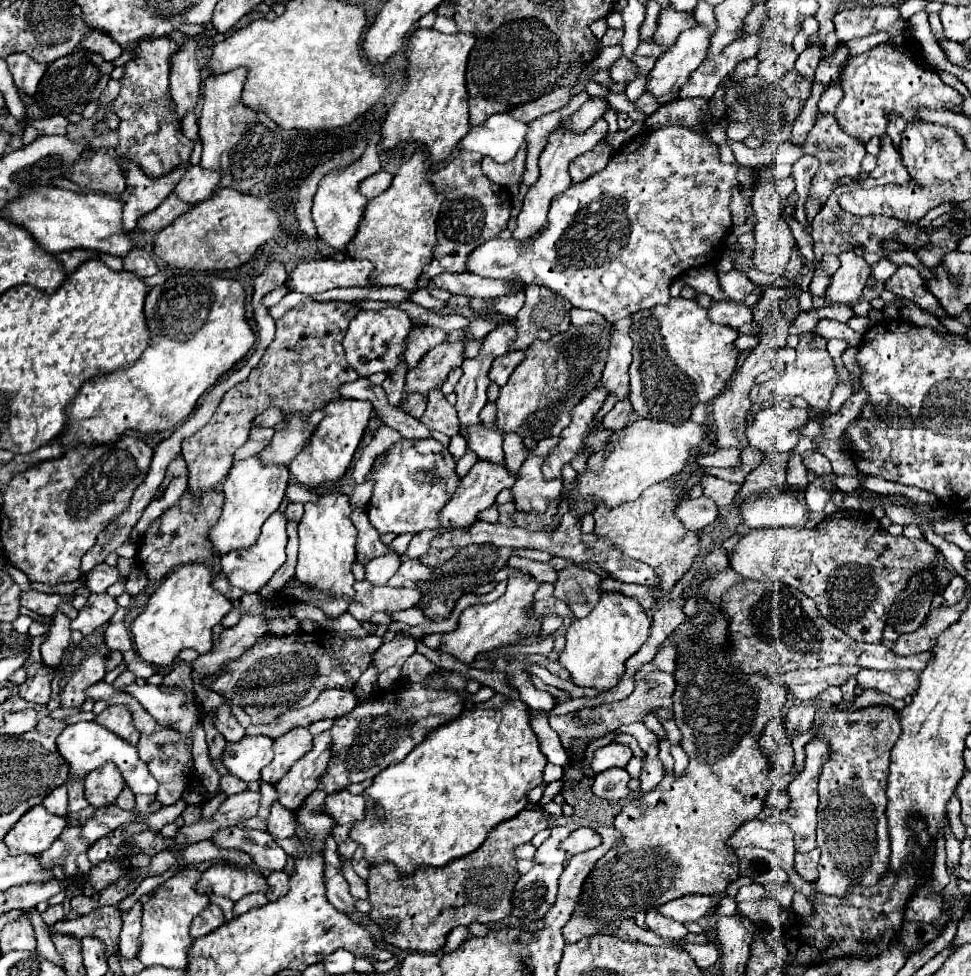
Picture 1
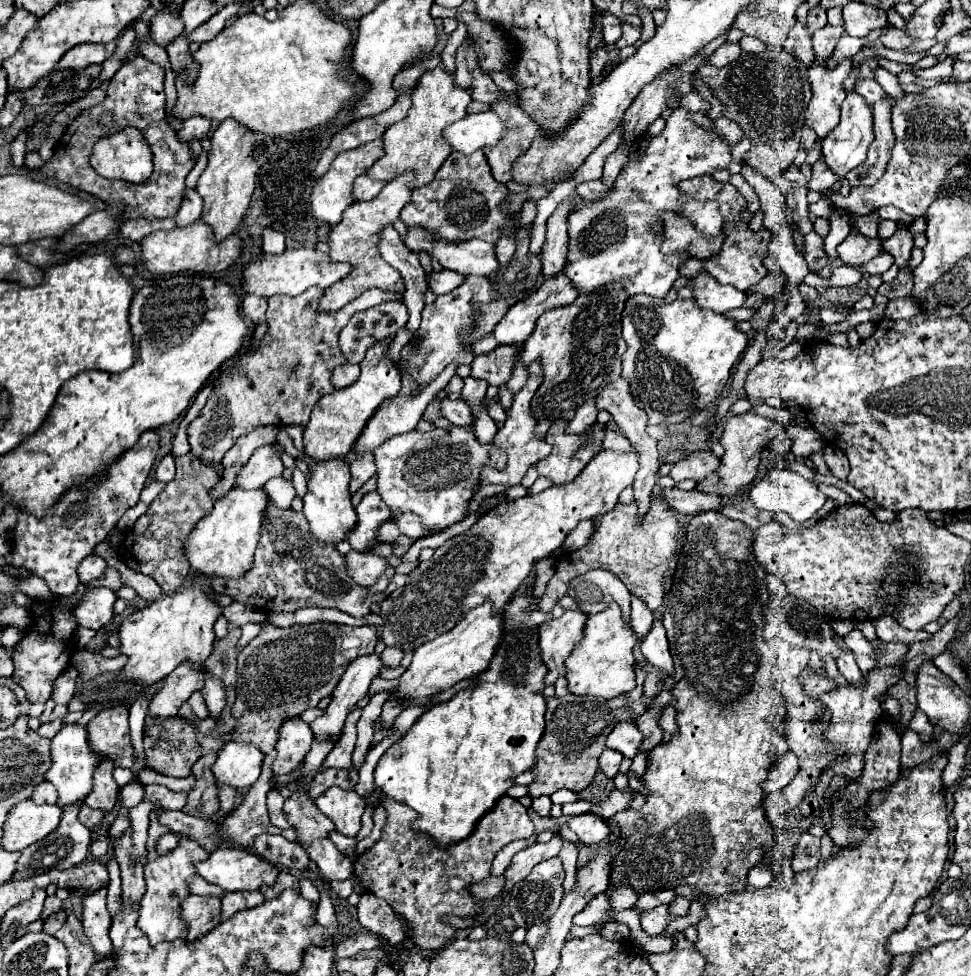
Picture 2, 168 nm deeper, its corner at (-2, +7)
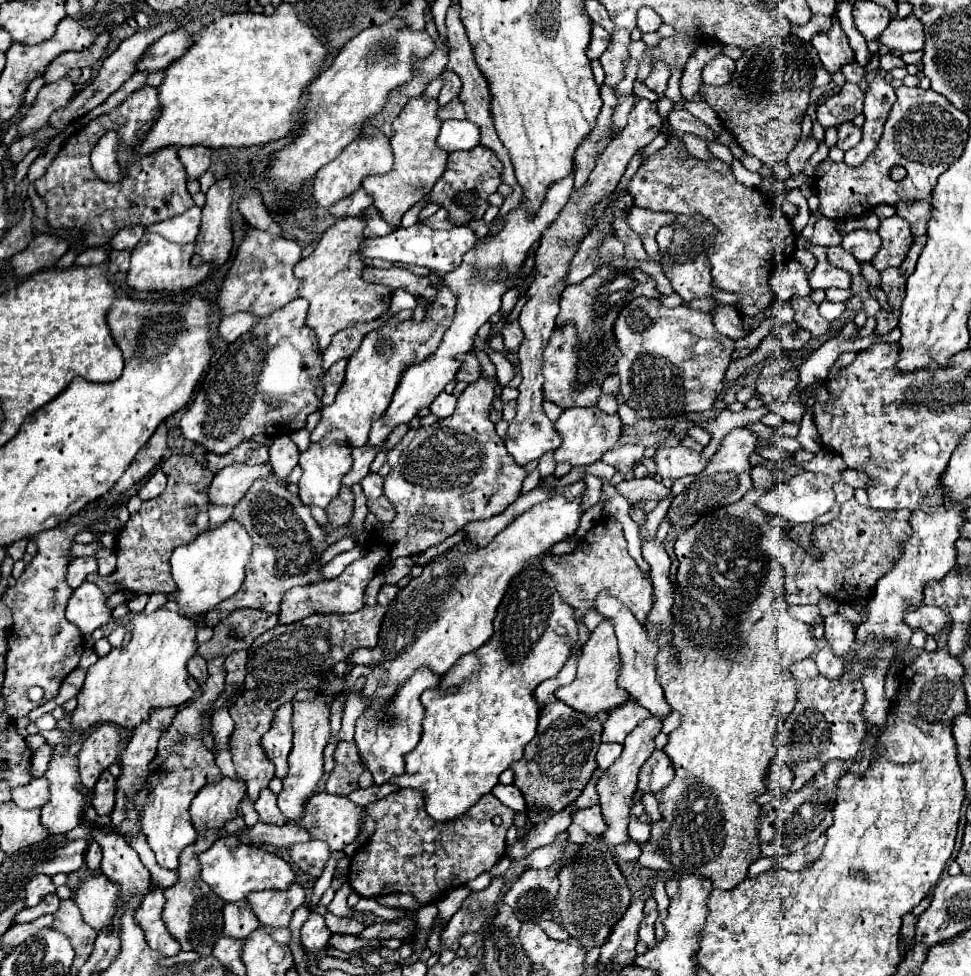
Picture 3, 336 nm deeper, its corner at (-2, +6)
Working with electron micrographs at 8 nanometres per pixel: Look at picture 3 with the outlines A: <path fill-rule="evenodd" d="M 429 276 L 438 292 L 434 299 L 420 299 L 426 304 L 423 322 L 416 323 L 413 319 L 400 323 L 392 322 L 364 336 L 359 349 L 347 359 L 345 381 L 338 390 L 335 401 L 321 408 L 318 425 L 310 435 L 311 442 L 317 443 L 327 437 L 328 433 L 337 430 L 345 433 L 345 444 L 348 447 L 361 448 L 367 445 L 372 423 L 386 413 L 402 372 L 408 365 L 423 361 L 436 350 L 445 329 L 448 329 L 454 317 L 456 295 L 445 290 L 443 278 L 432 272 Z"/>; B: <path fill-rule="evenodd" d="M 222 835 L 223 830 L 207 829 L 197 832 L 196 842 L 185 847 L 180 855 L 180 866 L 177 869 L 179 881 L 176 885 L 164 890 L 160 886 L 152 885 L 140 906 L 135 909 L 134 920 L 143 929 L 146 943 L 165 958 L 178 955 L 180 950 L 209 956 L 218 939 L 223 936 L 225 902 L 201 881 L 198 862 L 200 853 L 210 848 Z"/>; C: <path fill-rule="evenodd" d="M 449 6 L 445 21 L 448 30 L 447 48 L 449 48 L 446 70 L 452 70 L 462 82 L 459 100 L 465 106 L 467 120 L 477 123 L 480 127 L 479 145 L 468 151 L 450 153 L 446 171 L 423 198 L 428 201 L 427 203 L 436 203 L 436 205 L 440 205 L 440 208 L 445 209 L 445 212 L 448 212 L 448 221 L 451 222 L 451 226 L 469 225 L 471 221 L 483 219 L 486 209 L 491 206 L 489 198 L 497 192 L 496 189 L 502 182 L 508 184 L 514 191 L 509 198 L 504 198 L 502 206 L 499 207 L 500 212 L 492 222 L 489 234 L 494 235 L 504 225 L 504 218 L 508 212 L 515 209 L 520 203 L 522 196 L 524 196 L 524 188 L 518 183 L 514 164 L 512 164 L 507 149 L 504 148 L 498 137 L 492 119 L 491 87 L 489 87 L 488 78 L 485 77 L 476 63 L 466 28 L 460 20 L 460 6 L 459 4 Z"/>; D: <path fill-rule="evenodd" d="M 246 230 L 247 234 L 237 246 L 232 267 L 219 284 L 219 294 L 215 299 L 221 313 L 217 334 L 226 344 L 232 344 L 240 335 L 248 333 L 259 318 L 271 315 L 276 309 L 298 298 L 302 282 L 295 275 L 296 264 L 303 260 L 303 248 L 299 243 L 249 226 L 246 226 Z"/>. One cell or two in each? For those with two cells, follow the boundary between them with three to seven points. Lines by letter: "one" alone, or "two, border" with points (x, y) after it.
A: one
B: two, border (163, 890), (164, 905), (161, 918), (181, 949)
C: two, border (479, 144), (487, 147), (501, 162), (502, 171), (500, 178), (503, 181)
D: two, border (221, 317), (236, 311), (252, 311), (258, 318)

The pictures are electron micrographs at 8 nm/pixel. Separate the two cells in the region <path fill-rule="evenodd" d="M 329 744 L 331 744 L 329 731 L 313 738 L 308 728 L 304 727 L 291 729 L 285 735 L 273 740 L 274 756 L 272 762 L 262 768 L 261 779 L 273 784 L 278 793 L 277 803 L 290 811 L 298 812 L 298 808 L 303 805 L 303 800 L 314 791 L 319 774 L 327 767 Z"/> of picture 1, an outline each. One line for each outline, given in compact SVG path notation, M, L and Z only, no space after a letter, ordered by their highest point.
M296 727L273 740L272 762L262 768L261 779L276 783L286 772L313 747L313 737L308 728Z
M329 731L313 738L313 747L294 763L276 783L273 783L278 793L277 803L290 811L298 812L307 795L314 791L319 774L327 767L328 745L331 744Z

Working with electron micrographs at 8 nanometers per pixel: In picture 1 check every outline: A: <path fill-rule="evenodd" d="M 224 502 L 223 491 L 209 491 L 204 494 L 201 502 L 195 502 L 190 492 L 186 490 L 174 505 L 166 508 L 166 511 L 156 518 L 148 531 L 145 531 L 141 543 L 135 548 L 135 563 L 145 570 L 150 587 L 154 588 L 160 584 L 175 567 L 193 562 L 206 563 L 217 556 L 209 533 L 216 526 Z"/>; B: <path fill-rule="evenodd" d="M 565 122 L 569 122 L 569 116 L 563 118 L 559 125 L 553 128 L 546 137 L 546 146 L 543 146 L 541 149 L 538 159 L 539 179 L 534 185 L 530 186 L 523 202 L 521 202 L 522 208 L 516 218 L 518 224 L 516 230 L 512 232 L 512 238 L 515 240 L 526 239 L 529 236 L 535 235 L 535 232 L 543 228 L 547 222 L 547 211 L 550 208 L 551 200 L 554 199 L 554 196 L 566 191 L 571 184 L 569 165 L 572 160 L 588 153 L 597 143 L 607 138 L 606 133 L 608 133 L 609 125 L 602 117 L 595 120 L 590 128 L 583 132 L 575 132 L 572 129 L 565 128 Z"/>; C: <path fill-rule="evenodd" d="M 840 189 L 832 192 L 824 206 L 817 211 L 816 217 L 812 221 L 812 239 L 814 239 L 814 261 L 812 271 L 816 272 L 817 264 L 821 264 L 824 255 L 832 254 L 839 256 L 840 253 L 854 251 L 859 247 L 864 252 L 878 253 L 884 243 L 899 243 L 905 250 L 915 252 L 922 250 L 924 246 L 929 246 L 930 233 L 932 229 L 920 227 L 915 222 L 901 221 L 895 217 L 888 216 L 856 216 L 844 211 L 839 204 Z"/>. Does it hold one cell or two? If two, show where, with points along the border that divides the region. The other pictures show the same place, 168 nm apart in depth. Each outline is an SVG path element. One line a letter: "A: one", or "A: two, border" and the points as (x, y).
A: one
B: one
C: one

